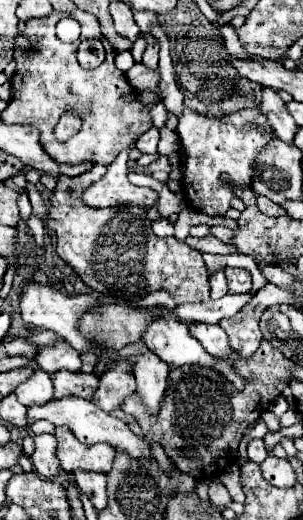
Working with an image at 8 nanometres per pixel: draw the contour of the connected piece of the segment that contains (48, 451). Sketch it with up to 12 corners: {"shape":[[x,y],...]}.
{"shape":[[34,436],[32,462],[44,478],[62,470],[54,456],[56,438]]}

